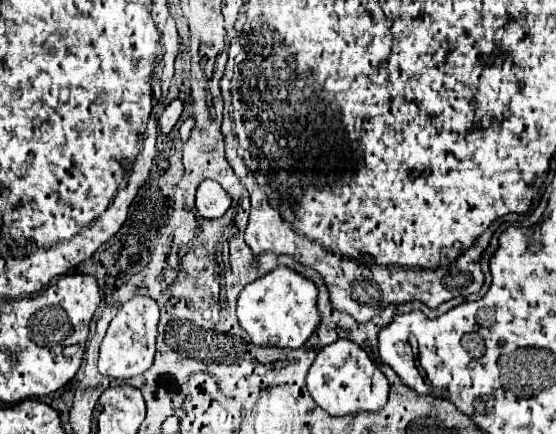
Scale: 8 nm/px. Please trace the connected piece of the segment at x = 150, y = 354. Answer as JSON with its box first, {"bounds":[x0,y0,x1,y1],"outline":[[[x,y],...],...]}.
{"bounds":[98,297,158,379],"outline":[[[134,297],[126,301],[118,315],[112,319],[106,337],[102,339],[98,371],[110,379],[130,379],[144,373],[154,361],[156,323],[158,323],[156,301],[152,301],[150,297]]]}

